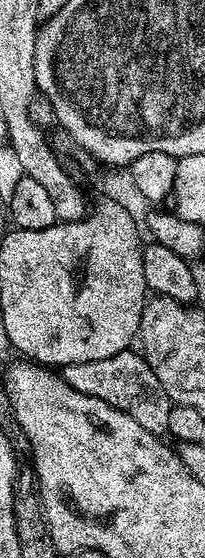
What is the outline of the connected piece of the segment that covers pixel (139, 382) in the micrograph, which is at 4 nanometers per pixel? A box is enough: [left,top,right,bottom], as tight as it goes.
[63,351,174,434]

